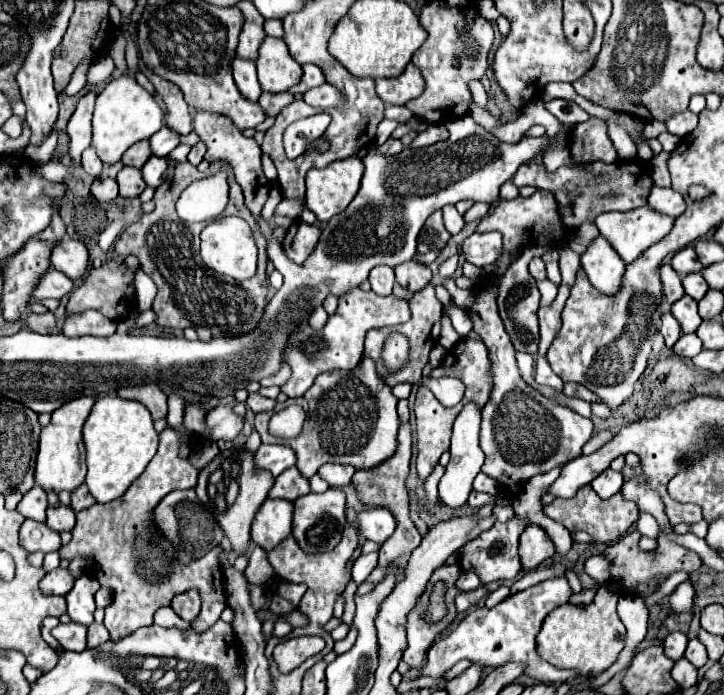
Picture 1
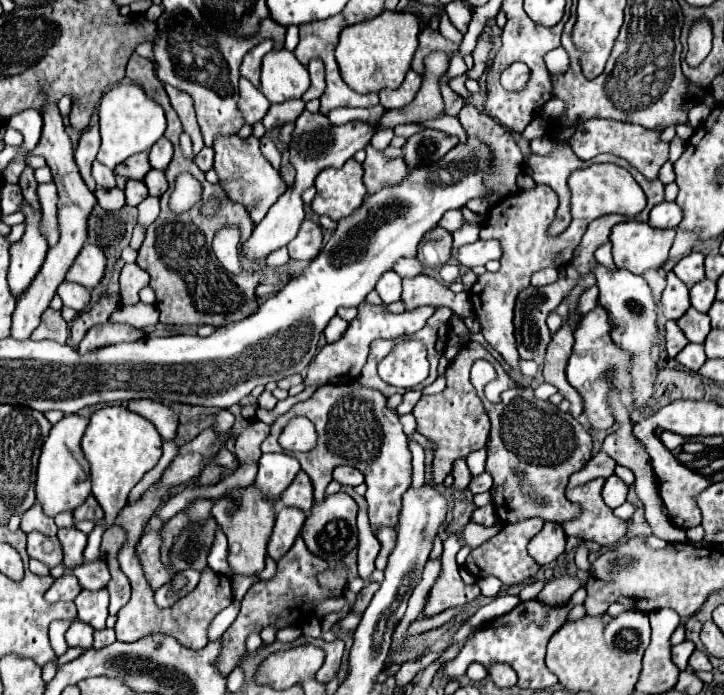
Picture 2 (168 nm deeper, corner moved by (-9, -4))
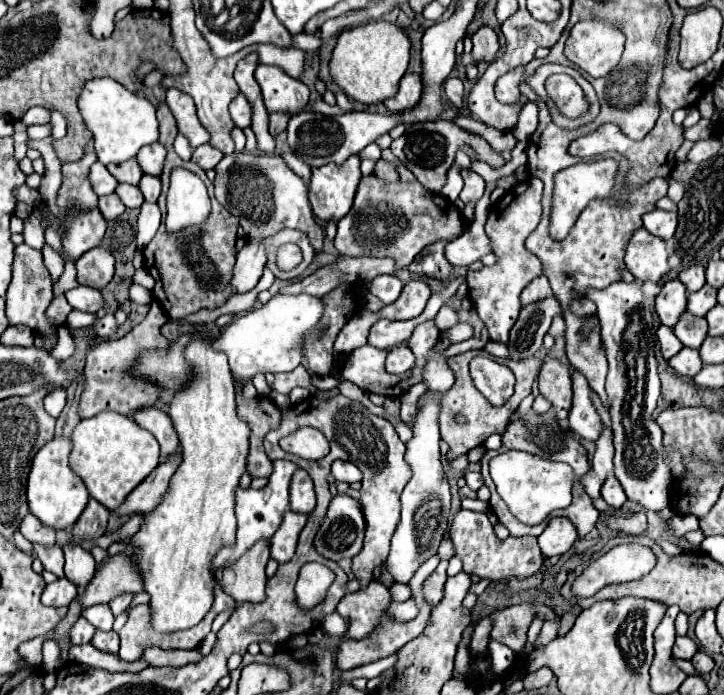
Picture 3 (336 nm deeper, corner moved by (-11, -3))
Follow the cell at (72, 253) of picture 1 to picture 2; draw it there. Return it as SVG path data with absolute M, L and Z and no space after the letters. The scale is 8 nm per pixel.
M84 244L84 248L76 256L76 260L72 262L72 266L66 274L66 280L82 284L84 288L94 288L104 274L104 266L106 266L104 252L98 246Z

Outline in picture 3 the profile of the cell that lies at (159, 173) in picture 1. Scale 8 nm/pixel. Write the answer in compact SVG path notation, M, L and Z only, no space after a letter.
M144 175L140 179L140 183L138 183L138 189L142 191L144 201L156 203L156 199L160 195L160 179L158 177L152 177L152 175Z

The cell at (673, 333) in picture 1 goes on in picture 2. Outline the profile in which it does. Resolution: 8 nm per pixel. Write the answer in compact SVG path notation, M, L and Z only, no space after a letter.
M668 320L666 322L666 350L668 350L668 356L674 358L678 356L678 352L688 344L688 338L680 332L680 326L674 322L674 320Z

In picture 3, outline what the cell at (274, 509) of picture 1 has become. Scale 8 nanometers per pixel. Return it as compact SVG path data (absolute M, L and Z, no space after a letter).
M286 511L284 513L284 521L280 525L280 529L276 531L276 535L270 539L270 557L278 563L286 563L292 559L294 551L296 551L296 543L298 543L298 535L306 525L306 515L294 513L294 511Z

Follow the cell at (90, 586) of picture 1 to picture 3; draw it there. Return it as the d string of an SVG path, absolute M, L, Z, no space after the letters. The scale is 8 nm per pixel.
M94 605L82 611L82 617L86 617L96 629L100 631L110 631L112 623L114 623L114 615L110 611L108 605Z

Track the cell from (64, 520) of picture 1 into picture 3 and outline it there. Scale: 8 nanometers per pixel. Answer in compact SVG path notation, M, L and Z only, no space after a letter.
M76 543L64 545L64 555L66 555L66 565L64 565L66 579L74 583L78 589L86 587L94 577L94 565L96 565L94 557Z

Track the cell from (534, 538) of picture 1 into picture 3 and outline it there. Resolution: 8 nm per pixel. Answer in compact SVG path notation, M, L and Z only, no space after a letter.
M554 517L538 537L538 545L546 557L560 557L572 549L576 539L578 531L574 523L566 517Z

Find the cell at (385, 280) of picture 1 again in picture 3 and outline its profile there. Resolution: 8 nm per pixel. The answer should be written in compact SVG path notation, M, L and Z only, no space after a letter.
M378 275L376 279L372 279L368 283L368 291L372 295L376 295L382 303L388 305L388 303L392 303L400 295L402 281L398 277L394 277L394 275Z

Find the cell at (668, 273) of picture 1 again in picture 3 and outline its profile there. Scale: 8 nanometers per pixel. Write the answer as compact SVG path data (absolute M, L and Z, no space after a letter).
M678 279L664 283L662 291L656 297L656 315L660 323L666 327L674 327L684 311L686 311L686 287Z

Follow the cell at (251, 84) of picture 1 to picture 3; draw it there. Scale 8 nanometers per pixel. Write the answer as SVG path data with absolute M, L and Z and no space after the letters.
M240 93L232 103L230 103L230 115L232 115L232 121L236 127L244 129L244 127L250 127L250 117L252 117L252 109L248 107L244 95Z

